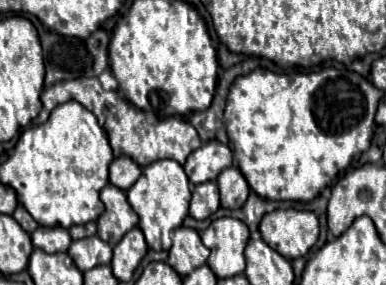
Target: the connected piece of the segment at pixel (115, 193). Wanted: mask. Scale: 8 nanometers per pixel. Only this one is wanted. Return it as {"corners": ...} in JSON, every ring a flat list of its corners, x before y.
{"corners":[[111,184,101,190,101,202,105,204,105,214,97,220,97,236,115,246,131,228,137,226,139,218,135,218,135,212,127,206,125,192]]}

